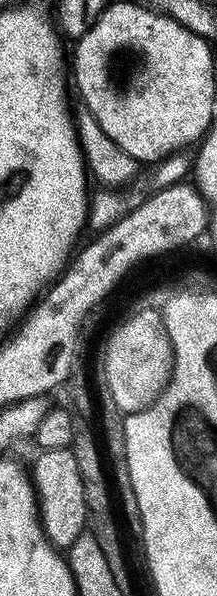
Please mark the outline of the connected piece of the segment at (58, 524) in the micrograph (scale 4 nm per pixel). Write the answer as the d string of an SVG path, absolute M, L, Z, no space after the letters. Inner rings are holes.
M67 448L41 451L41 456L30 464L32 485L36 488L36 499L40 505L40 523L51 544L57 549L67 550L86 531L88 511L86 494L82 490L82 474L78 474L78 462Z

